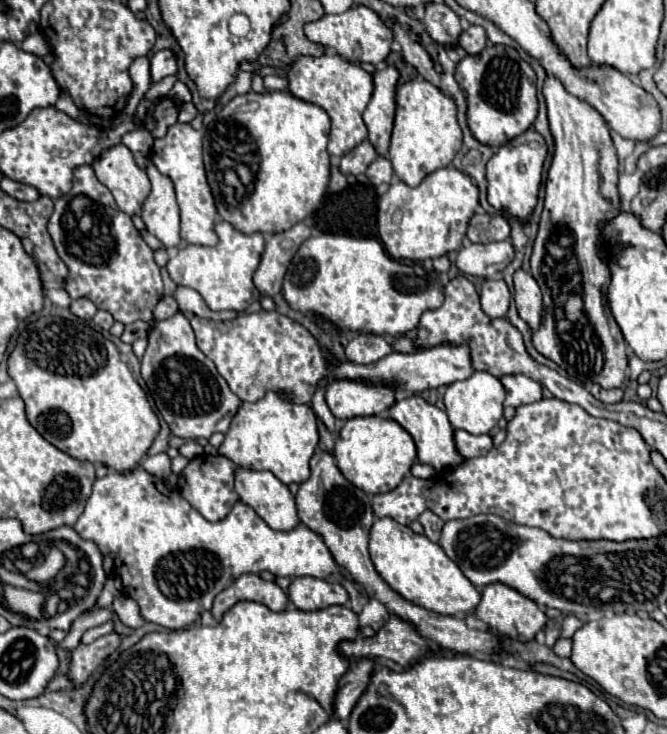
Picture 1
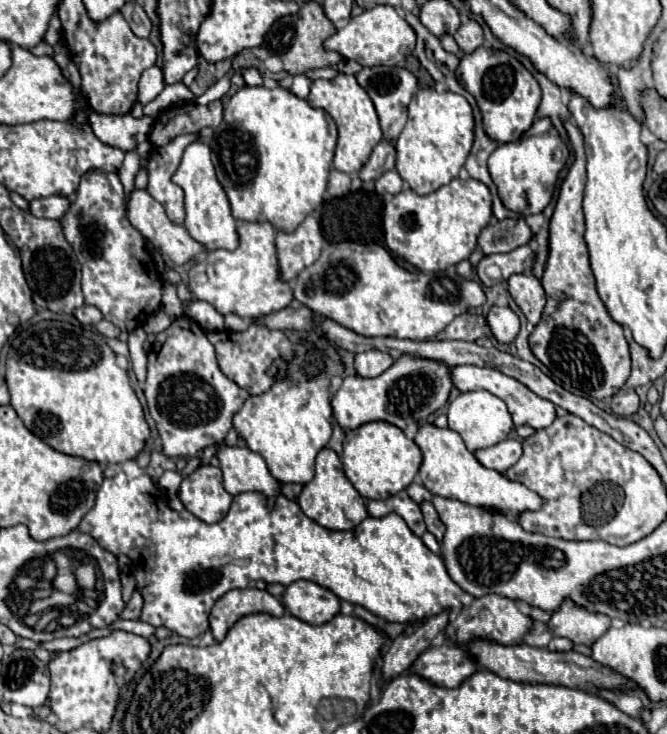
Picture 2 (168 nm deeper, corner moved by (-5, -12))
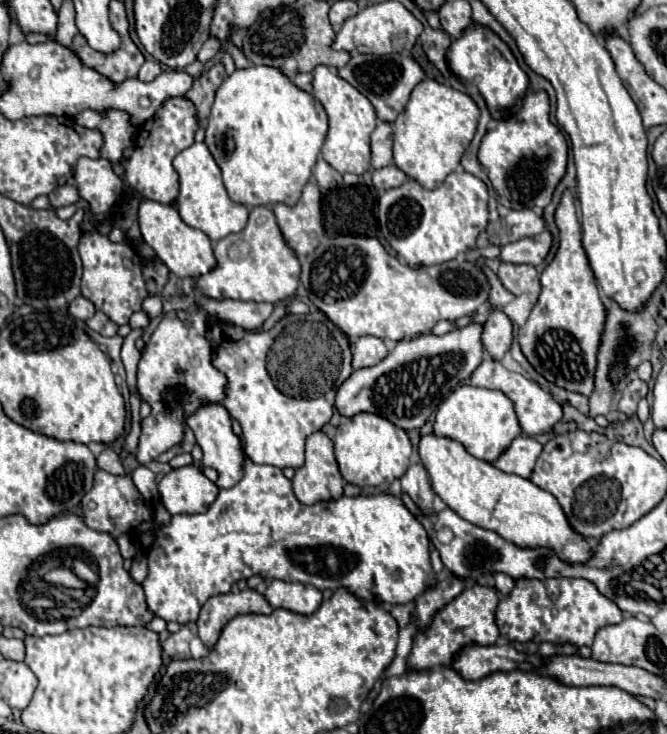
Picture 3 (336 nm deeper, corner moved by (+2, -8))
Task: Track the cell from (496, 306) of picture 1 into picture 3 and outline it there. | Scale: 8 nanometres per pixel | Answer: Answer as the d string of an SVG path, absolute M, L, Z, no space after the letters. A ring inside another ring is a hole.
M494 310L490 314L490 318L486 320L486 326L484 326L482 342L484 342L488 356L494 360L502 360L504 354L510 350L510 346L512 346L512 322L504 312Z

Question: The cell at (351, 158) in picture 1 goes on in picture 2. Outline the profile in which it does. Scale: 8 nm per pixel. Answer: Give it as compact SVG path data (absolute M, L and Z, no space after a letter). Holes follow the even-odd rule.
M383 140L373 148L369 160L359 170L359 178L363 182L371 182L377 180L383 172L389 172L393 168L395 168L395 146L389 140Z

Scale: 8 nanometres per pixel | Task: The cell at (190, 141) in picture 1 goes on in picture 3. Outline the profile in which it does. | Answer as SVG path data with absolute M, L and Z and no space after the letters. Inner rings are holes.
M194 142L190 148L180 152L174 158L174 168L180 176L178 212L188 226L202 230L212 242L226 238L228 234L240 232L244 228L244 224L248 222L248 208L228 198L222 182L222 172L204 142Z

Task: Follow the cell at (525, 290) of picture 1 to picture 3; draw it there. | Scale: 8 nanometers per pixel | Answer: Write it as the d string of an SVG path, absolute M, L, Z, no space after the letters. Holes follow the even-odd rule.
M500 262L498 278L516 296L526 294L534 304L540 294L540 276L532 264L508 264Z

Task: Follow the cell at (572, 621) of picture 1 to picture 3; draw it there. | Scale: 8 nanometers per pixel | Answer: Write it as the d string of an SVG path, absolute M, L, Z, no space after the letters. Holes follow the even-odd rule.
M518 578L514 580L514 588L510 594L500 596L496 606L496 626L500 628L500 636L510 642L552 642L552 644L574 644L574 646L590 646L596 632L604 626L618 624L624 618L622 610L612 604L606 596L598 592L598 588L584 578L548 578L548 580L532 580L532 578Z

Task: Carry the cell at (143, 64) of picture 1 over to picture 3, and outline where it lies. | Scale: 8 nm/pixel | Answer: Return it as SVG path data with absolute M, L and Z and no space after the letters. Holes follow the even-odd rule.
M144 62L142 68L140 68L140 72L138 72L138 78L144 80L144 82L150 82L150 80L154 80L160 72L162 72L162 68L160 68L158 62Z

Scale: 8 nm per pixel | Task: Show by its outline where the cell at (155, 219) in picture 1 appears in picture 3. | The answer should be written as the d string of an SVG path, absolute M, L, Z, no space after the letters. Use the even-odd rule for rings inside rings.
M170 98L166 100L154 118L146 120L136 134L134 140L134 152L126 160L122 158L120 164L124 168L124 180L138 192L140 196L160 202L160 204L170 204L178 196L178 174L172 166L172 160L178 152L194 144L194 134L200 128L198 116L196 116L196 106L188 98Z

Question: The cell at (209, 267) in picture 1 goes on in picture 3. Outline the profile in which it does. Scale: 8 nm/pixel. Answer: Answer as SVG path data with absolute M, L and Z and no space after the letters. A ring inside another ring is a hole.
M266 206L250 210L248 224L242 232L230 234L214 244L218 266L196 280L200 294L208 298L230 298L230 300L252 300L252 302L278 302L292 298L300 284L300 260L296 252L284 240L276 216Z

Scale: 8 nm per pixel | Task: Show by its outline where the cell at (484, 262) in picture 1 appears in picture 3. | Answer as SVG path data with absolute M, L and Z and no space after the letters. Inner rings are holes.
M544 230L542 234L526 236L526 238L520 238L520 240L512 242L512 244L502 246L500 260L512 262L512 264L538 266L538 264L544 262L550 248L552 248L552 234L548 230Z

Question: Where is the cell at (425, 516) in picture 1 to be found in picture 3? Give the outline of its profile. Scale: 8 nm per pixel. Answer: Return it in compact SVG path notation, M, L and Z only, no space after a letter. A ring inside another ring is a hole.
M412 464L406 474L400 478L402 492L406 492L416 506L422 510L432 510L432 500L434 500L434 490L428 480L428 472L422 464Z

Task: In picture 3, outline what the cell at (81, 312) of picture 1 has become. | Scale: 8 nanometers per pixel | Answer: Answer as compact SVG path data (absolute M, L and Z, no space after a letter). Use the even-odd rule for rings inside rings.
M78 296L78 298L72 300L72 304L70 304L70 314L72 314L74 318L78 318L78 320L88 320L88 318L94 316L94 312L96 312L94 304L92 304L88 298L84 298L84 296Z

